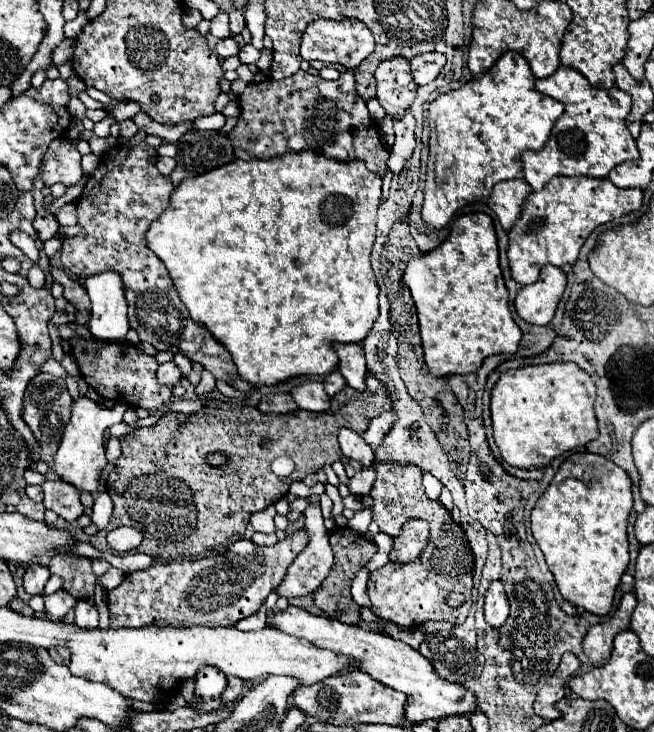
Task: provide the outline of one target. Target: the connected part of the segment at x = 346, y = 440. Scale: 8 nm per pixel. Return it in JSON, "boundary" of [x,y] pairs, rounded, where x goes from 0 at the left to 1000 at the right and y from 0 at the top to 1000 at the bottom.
{"boundary":[[[521,585],[518,609],[524,615],[524,623],[552,631],[555,639],[564,639],[570,634],[570,628],[573,628],[570,612],[558,604],[558,598],[549,590],[540,590],[537,585]]]}

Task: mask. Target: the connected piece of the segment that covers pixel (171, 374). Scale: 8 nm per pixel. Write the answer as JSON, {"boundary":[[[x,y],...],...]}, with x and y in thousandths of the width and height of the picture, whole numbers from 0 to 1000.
{"boundary":[[[261,492],[261,495],[252,495],[243,500],[240,505],[240,516],[246,525],[274,525],[277,522],[277,503]]]}

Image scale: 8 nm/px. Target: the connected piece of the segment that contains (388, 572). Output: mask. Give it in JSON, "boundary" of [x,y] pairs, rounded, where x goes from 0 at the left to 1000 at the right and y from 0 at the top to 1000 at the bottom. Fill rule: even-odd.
{"boundary":[[[573,634],[573,658],[567,667],[567,694],[570,710],[580,716],[580,724],[607,732],[616,713],[625,708],[644,708],[656,713],[656,749],[644,757],[644,765],[631,770],[589,770],[586,776],[567,781],[564,787],[564,817],[567,833],[576,842],[586,842],[610,855],[628,858],[641,855],[650,847],[687,847],[705,852],[720,831],[720,803],[723,803],[723,754],[714,738],[711,724],[690,708],[690,699],[668,683],[656,683],[647,661],[644,642],[635,634]],[[690,809],[711,811],[711,825],[690,831],[683,814]]]}

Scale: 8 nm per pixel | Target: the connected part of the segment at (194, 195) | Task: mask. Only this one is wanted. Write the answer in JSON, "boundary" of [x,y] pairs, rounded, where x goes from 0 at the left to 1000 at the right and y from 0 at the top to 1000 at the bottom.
{"boundary":[[[479,205],[439,208],[436,213],[420,213],[411,219],[356,219],[338,230],[326,230],[307,240],[280,246],[271,260],[261,265],[261,281],[231,306],[225,317],[225,336],[249,355],[265,380],[265,388],[277,404],[277,413],[286,418],[292,434],[307,440],[323,456],[353,481],[362,508],[381,525],[417,527],[445,514],[494,514],[515,500],[515,486],[509,478],[509,467],[552,467],[576,429],[576,385],[564,358],[570,328],[573,328],[573,292],[583,279],[583,243],[561,232],[558,221],[537,219],[518,221],[503,219]]]}

